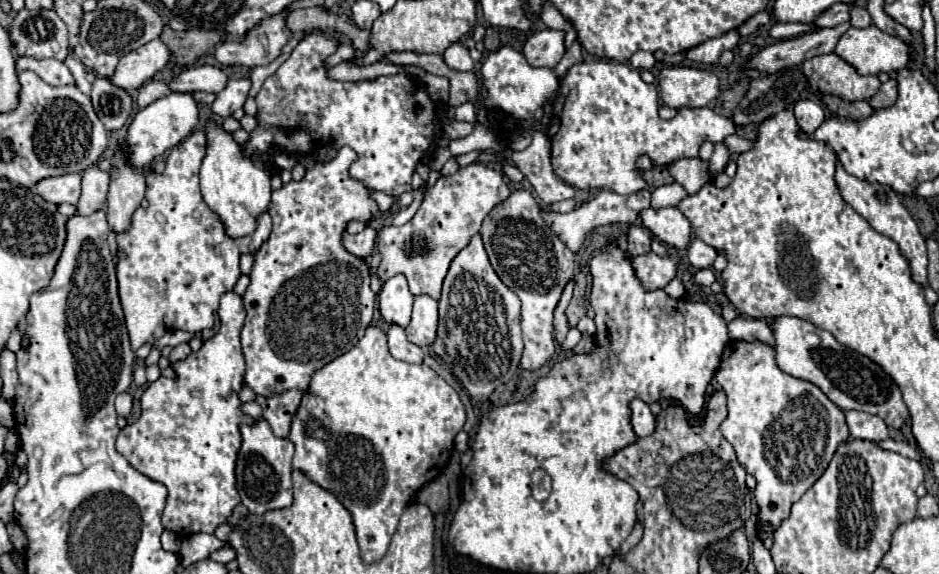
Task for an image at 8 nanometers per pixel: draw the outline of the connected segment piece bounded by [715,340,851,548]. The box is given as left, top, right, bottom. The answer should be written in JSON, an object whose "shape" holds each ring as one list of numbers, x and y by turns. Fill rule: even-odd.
{"shape":[[761,340,729,342,727,348,723,350,723,358,721,358,715,378,727,394,727,408,729,408,729,414,721,424,721,434,735,448,737,460,757,480,755,500,759,506,759,516,765,522,763,542,767,548,771,548,773,530,777,528,777,524,783,518,789,516,791,506,807,492,807,488,813,486,821,478,821,474,829,466,835,450,839,448,839,444,845,444,849,440,849,436,851,436,849,426,847,426,845,414,815,384,793,378,793,376,785,374,783,370,779,370,779,366,775,364,775,348],[799,456,805,460,805,462,801,462,801,466,797,466]]}

